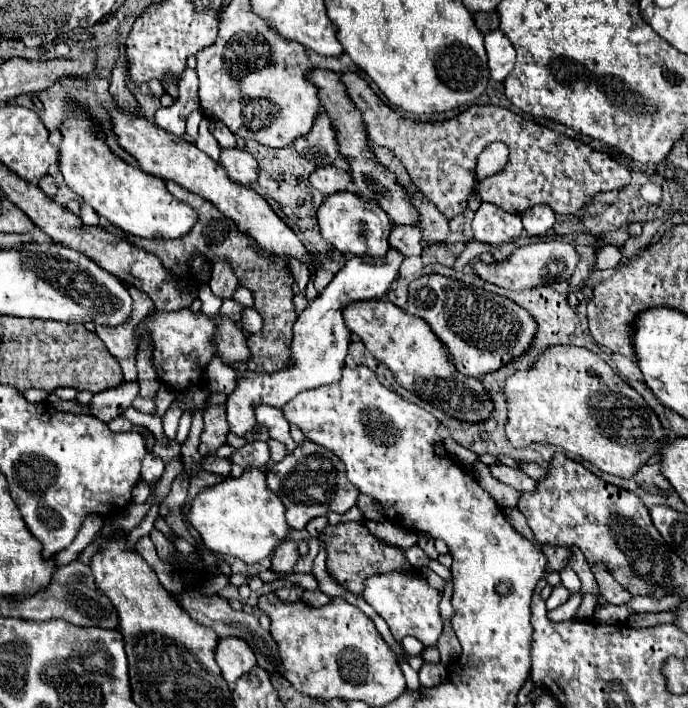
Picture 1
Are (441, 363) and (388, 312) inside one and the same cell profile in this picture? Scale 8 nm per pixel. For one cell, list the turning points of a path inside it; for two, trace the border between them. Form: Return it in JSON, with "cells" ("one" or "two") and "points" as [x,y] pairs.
{"cells":"one","points":[[411,332],[403,325],[399,316]]}

